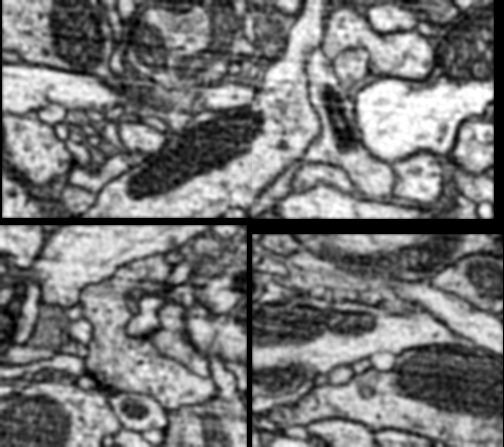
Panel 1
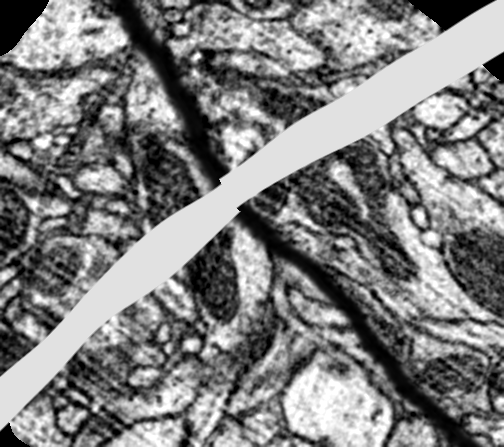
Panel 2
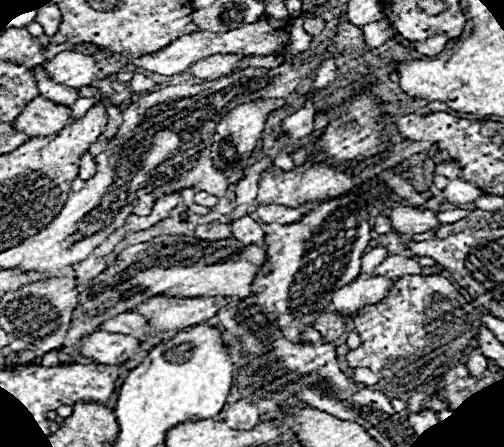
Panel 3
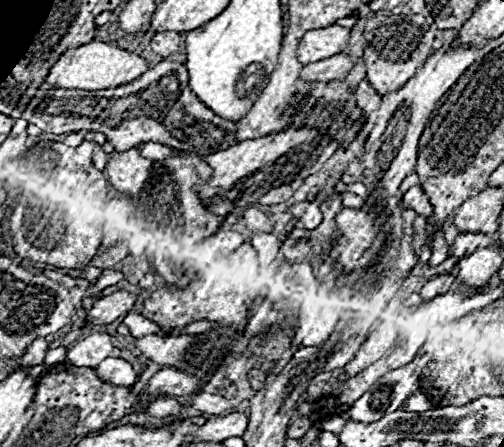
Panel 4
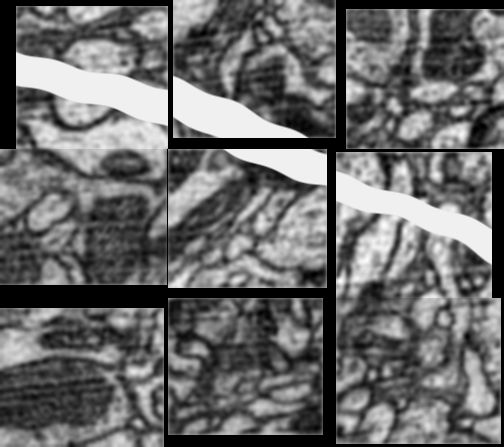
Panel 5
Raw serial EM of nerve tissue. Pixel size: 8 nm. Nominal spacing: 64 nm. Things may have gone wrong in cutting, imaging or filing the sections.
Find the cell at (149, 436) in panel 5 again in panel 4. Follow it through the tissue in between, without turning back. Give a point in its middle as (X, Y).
(466, 243)

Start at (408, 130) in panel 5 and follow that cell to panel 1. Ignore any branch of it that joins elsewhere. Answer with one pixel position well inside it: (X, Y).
(141, 139)

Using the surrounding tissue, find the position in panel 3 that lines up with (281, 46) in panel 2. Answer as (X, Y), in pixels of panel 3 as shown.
(208, 54)

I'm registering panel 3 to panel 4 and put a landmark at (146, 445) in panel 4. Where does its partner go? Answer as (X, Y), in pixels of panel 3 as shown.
(454, 82)

